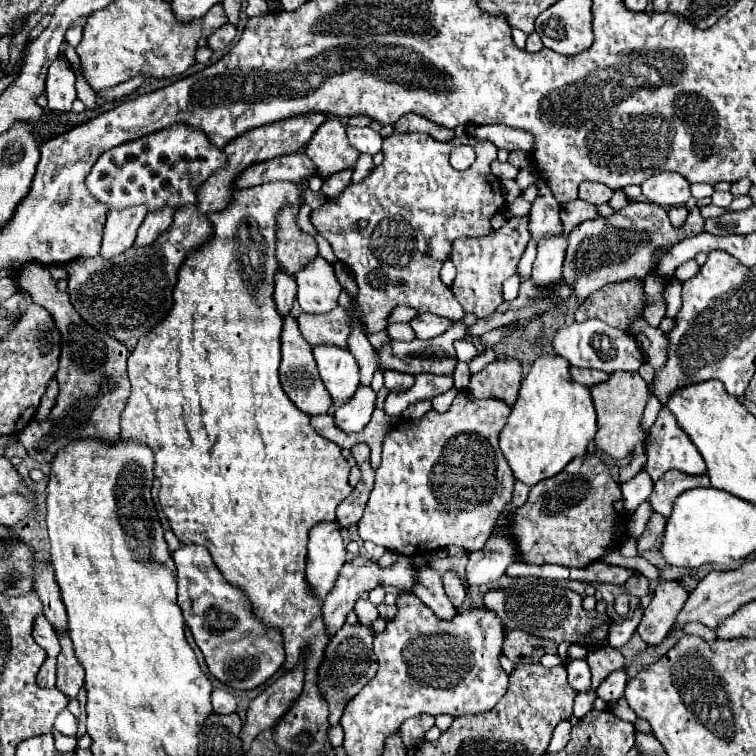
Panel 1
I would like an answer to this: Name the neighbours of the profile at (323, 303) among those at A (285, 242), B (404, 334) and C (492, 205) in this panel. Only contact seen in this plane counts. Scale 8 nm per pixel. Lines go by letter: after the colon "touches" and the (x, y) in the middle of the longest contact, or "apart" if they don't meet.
A: touches (307, 264)
B: apart
C: touches (320, 314)

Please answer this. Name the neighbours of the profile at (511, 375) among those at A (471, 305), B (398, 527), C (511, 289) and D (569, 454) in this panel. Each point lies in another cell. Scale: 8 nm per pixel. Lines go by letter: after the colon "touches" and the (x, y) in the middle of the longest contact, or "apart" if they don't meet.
A: apart
B: touches (488, 398)
C: apart
D: touches (519, 390)

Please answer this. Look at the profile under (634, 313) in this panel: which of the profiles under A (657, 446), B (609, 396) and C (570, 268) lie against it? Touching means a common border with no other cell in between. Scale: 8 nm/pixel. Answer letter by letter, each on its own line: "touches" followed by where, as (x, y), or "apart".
A: apart
B: apart
C: touches (612, 282)

